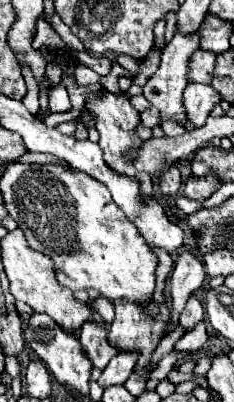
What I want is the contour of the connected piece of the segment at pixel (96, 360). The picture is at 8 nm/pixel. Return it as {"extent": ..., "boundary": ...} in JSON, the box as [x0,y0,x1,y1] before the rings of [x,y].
{"extent":[79,322,117,370],"boundary":[[[93,322],[83,324],[79,332],[79,342],[81,342],[81,348],[85,350],[85,356],[99,370],[103,370],[109,364],[109,360],[117,354],[113,352],[113,346],[107,342],[107,332]]]}

